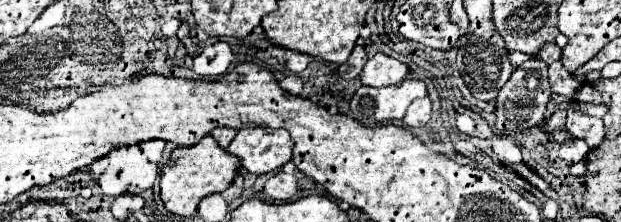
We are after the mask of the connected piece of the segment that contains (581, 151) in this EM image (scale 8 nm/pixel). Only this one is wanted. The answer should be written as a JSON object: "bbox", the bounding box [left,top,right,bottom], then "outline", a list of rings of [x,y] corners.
{"bbox":[560,138,590,162],"outline":[[[574,138],[574,140],[560,146],[560,158],[570,160],[570,162],[586,160],[588,152],[590,152],[590,146],[584,140],[578,140],[578,138]]]}

